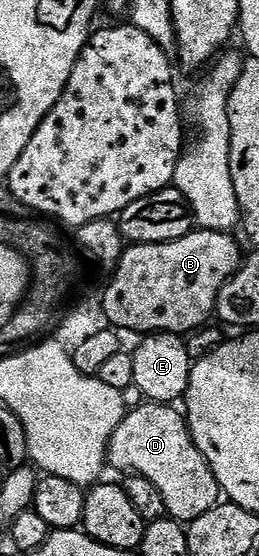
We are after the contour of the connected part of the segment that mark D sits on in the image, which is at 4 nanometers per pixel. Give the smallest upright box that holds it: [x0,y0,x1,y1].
[107,403,222,523]

